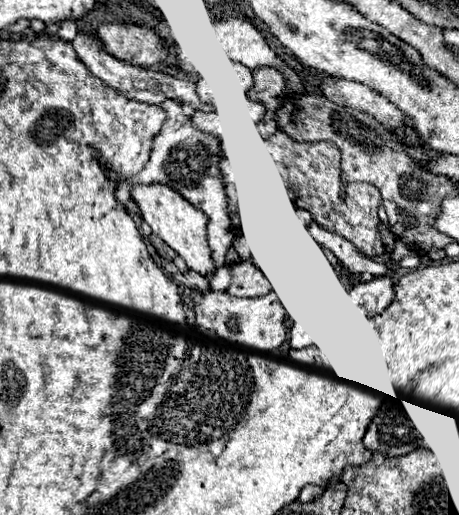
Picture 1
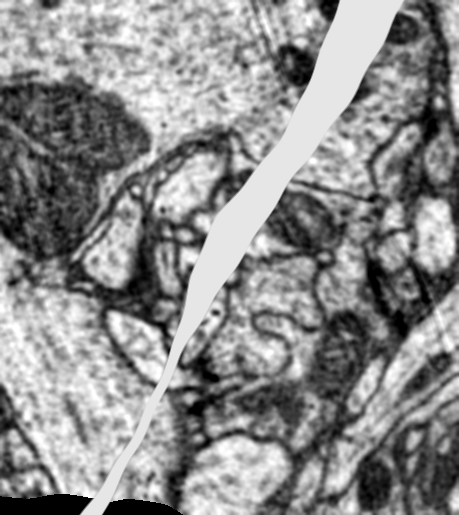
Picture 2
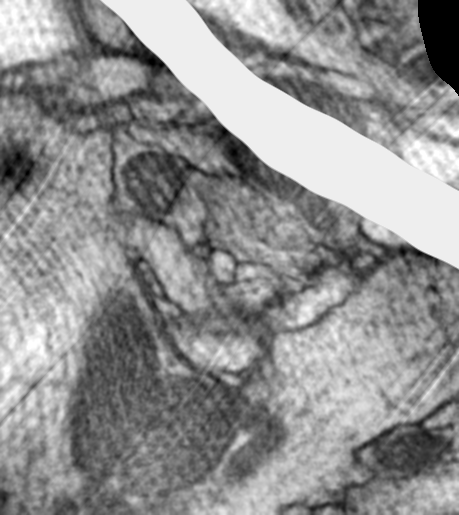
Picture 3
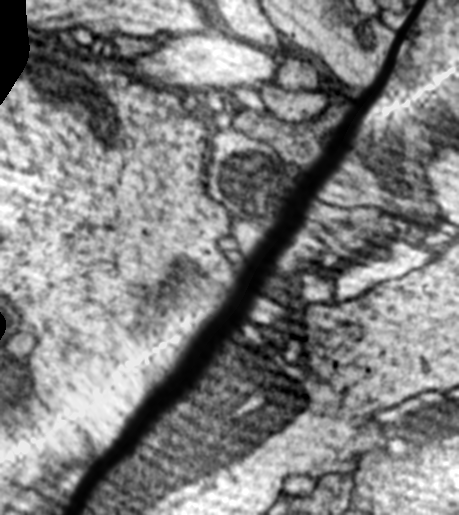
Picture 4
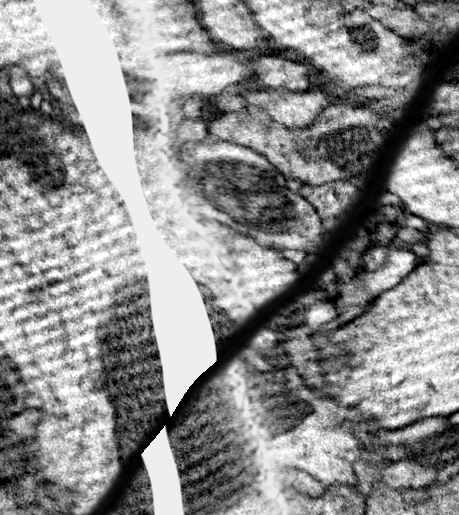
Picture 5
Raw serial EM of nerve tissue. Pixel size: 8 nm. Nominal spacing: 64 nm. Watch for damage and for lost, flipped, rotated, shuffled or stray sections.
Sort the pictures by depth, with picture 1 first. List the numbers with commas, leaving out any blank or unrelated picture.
1, 2, 3, 4, 5

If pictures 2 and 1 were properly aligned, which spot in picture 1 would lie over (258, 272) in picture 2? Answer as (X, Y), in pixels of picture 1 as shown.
(305, 191)

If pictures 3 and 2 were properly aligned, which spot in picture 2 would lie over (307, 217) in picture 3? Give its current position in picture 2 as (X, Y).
(280, 381)

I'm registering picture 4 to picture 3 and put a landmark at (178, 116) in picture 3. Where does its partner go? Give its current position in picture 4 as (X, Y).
(298, 116)

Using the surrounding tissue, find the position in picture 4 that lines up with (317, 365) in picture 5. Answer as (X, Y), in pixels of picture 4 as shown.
(315, 344)

